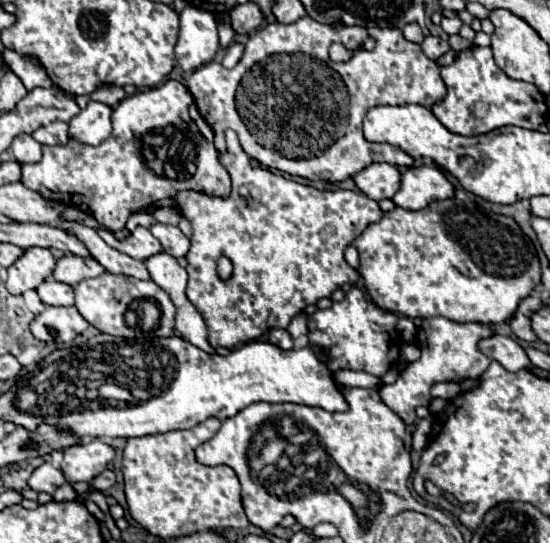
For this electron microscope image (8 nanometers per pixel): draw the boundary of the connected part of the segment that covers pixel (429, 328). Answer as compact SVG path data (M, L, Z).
M444 317L424 319L418 327L418 333L416 333L416 347L422 351L420 359L406 365L406 369L400 373L396 383L380 387L378 393L380 393L382 401L396 415L400 415L404 423L412 425L416 421L416 407L420 407L420 405L428 407L428 399L430 399L428 393L434 383L472 379L472 377L480 377L486 371L486 367L490 365L492 359L486 357L478 349L478 341L484 337L492 337L492 335L494 335L494 331L482 323L460 325L460 323L452 323Z

